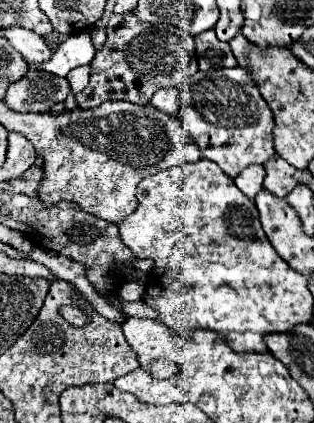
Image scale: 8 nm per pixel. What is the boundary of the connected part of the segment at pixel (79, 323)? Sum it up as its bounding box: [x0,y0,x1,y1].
[60,305,88,327]

